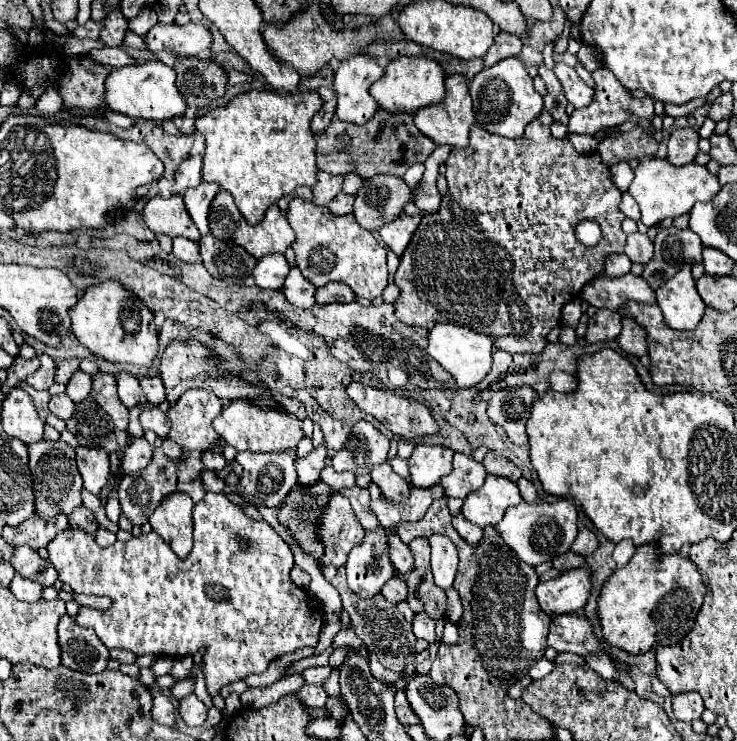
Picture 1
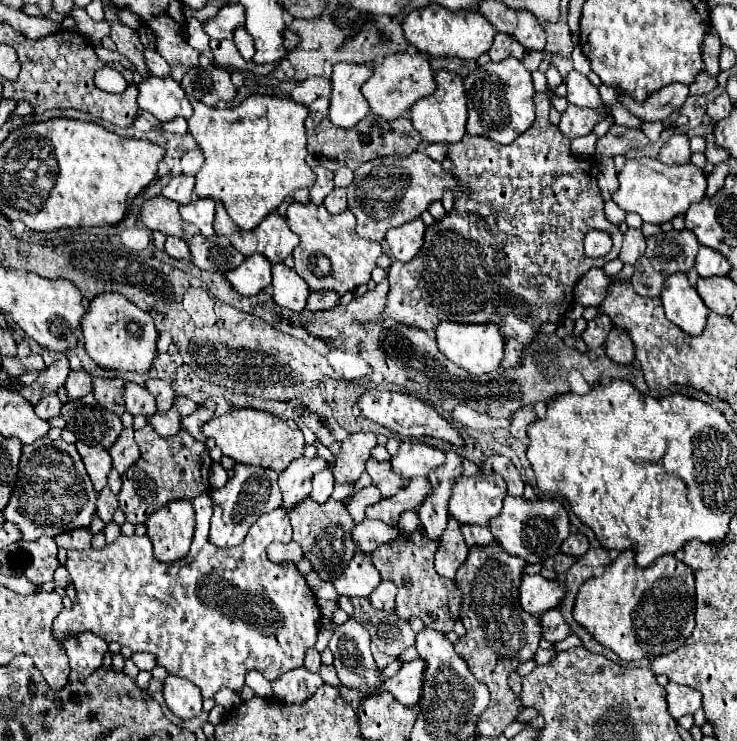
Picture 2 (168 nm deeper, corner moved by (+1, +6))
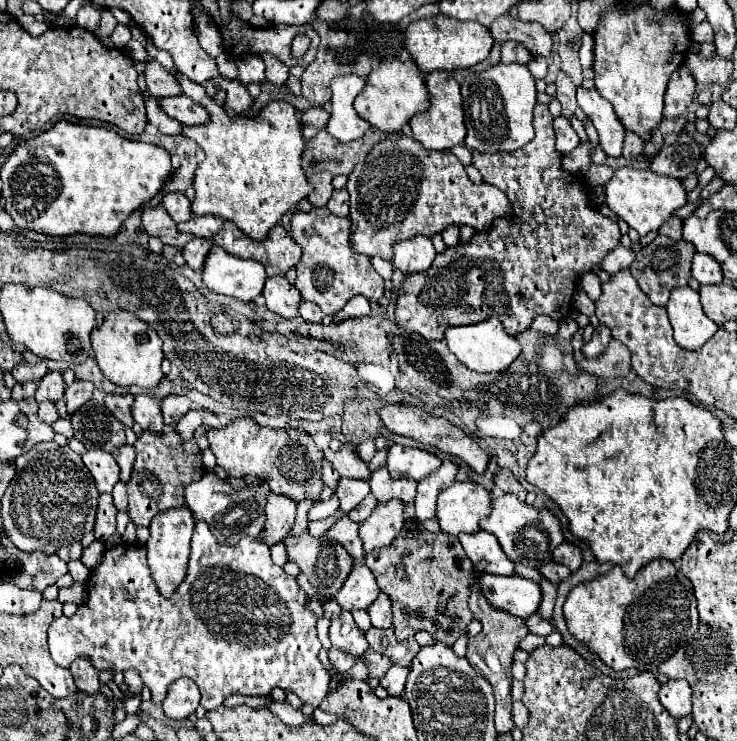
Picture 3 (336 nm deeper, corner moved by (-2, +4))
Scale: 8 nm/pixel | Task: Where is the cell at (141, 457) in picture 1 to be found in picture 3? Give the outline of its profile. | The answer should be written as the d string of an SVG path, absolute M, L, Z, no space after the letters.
M123 445L123 447L117 447L113 451L113 457L117 461L117 465L121 467L121 481L129 481L129 475L131 475L131 469L133 469L133 461L135 461L135 449L131 445Z

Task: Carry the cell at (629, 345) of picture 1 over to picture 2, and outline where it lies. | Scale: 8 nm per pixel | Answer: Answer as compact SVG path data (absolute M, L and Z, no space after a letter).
M612 327L612 331L608 333L608 339L606 339L606 353L612 361L630 365L634 361L636 349L632 345L632 339L628 339L628 333L624 333L624 329Z

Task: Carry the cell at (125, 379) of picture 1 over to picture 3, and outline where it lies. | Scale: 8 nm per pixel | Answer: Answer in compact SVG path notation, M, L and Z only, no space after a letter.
M137 395L135 403L131 407L133 419L135 423L139 423L143 427L143 431L155 431L157 435L161 435L163 431L163 415L161 415L161 407L159 401L149 397L149 395Z

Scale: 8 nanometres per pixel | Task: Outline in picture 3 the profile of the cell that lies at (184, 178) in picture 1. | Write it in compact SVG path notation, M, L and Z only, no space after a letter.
M167 193L161 201L161 205L165 207L165 211L171 215L171 219L175 223L179 221L187 221L193 217L191 213L191 203L183 193Z

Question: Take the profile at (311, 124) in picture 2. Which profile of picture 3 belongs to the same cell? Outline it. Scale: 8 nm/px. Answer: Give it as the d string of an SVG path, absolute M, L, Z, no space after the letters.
M311 107L309 111L305 111L301 115L301 133L303 139L313 139L321 129L325 129L325 123L329 119L329 111L327 107Z

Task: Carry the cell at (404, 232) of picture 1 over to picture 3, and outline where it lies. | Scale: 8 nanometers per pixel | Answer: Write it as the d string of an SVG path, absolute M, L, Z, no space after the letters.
M417 235L413 239L407 241L399 241L393 247L395 255L393 255L393 265L403 271L405 275L411 273L421 273L427 271L427 267L431 267L433 259L435 259L435 249L429 237L425 235Z

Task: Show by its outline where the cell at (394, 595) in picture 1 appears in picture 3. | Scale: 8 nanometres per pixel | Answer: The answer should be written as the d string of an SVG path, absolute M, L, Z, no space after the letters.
M379 593L375 603L367 609L371 617L371 625L377 629L389 629L391 627L391 599L385 593Z

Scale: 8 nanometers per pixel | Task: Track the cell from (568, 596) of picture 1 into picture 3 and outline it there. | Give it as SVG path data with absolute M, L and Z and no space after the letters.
M479 575L479 589L483 597L495 609L507 611L517 617L533 615L541 603L541 589L535 581L523 579L519 575L497 577L497 575Z

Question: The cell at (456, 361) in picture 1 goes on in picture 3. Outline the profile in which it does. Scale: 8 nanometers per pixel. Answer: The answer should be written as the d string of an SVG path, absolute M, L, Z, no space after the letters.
M491 317L485 319L483 323L477 325L465 325L465 327L449 327L445 331L445 339L447 345L451 349L451 353L469 369L477 371L477 373L493 373L493 371L503 371L507 369L521 353L521 345L519 341L509 335L503 325L499 323L499 319Z

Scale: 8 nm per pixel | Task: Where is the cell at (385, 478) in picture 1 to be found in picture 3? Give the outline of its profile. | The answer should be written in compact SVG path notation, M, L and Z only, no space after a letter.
M381 467L371 475L369 485L371 485L371 495L377 499L377 503L387 503L389 499L399 499L405 505L403 517L407 521L415 519L415 507L413 507L415 489L417 489L415 479L393 479L389 475L387 467Z

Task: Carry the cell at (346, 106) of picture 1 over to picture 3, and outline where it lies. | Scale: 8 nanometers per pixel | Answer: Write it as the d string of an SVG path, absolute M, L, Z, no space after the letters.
M357 75L335 77L335 81L331 83L331 91L333 91L331 117L325 129L339 143L349 143L353 139L359 139L371 127L353 109L353 101L361 93L363 87L365 87L365 79Z

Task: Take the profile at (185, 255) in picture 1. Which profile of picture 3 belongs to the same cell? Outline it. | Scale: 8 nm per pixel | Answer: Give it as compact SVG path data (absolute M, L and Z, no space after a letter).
M165 245L163 251L161 251L161 255L163 255L167 261L175 263L175 265L185 265L185 259L183 259L183 255L181 255L181 249L177 249L177 247Z

